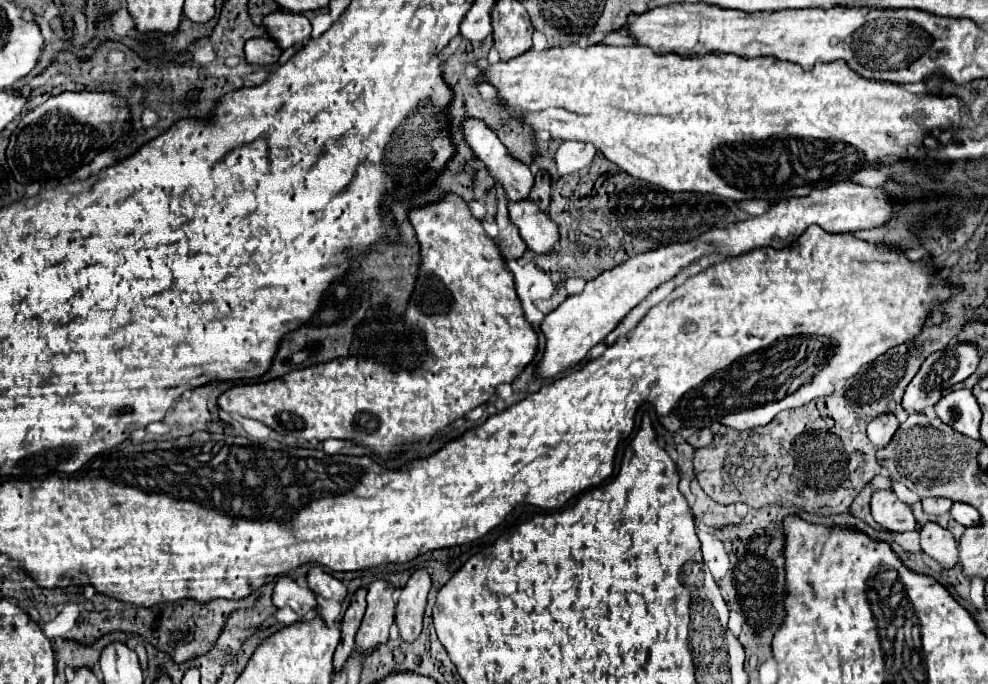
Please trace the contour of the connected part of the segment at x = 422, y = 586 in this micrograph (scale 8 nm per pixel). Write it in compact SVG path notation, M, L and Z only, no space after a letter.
M426 568L416 570L402 588L396 606L396 624L400 628L402 640L406 642L416 640L422 630L422 616L426 608L428 590L430 590L430 574L426 572Z

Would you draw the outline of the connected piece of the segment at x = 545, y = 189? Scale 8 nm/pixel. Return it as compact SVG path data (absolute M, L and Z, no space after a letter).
M538 172L534 178L534 186L530 190L530 200L538 204L540 210L548 210L550 206L550 176L548 172Z

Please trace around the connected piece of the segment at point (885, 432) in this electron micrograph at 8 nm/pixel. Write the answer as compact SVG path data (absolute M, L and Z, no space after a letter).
M884 412L880 416L876 416L870 424L868 424L868 438L872 440L872 444L876 448L882 448L884 444L888 444L888 440L894 436L894 432L898 430L900 422L892 412Z

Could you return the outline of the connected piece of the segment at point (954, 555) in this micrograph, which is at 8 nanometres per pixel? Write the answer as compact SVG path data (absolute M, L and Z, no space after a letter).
M936 522L920 526L920 544L924 554L928 554L940 568L952 568L958 562L958 544L952 532Z

